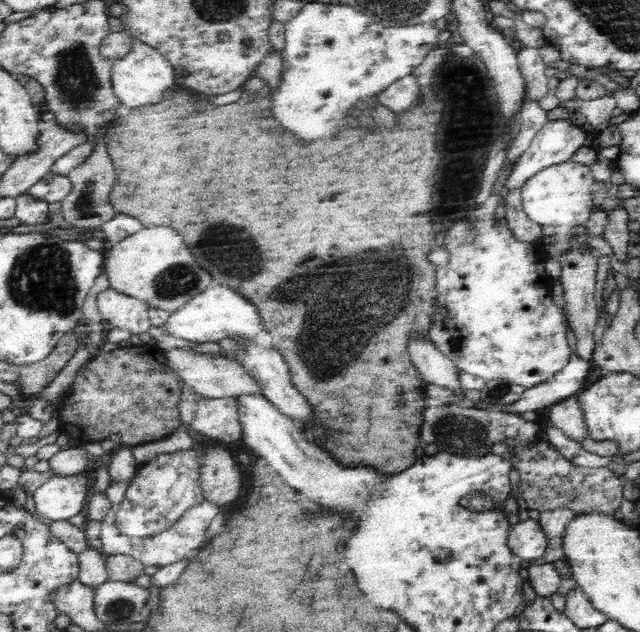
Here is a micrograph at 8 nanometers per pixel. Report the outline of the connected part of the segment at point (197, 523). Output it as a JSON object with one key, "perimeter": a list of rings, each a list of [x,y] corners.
{"perimeter":[[[142,465],[137,468],[136,473],[131,480],[128,480],[127,482],[111,480],[109,487],[107,487],[107,498],[111,500],[112,504],[110,505],[107,516],[103,518],[102,521],[102,531],[100,539],[103,543],[103,547],[100,551],[104,555],[130,555],[131,557],[139,560],[144,565],[144,567],[149,567],[150,565],[157,565],[157,567],[159,568],[165,567],[166,565],[171,565],[171,563],[177,563],[177,561],[185,559],[187,555],[193,555],[193,553],[195,553],[195,549],[203,545],[203,541],[205,541],[205,537],[207,537],[205,533],[207,533],[207,527],[209,527],[209,523],[213,521],[213,517],[215,517],[215,515],[217,515],[217,513],[219,513],[219,511],[221,510],[219,506],[204,499],[204,501],[200,502],[198,505],[193,505],[190,509],[187,509],[187,512],[184,512],[181,517],[179,517],[179,519],[177,519],[177,521],[175,521],[175,523],[171,525],[172,527],[169,527],[169,529],[164,530],[163,532],[157,533],[155,536],[143,538],[131,538],[128,536],[123,536],[116,526],[117,513],[119,512],[121,503],[123,503],[123,501],[125,500],[127,491],[131,489],[131,485],[133,485],[133,481],[135,481],[135,477],[137,477],[137,473],[139,473],[139,470],[141,469],[143,469]]]}

